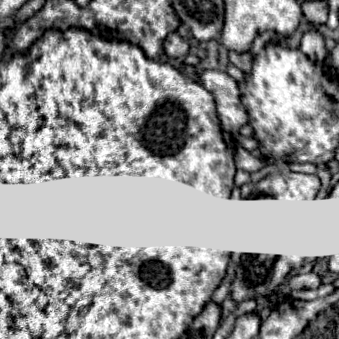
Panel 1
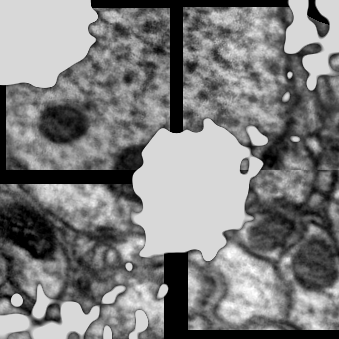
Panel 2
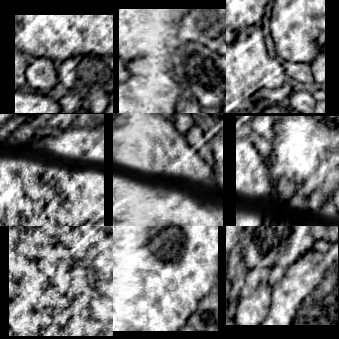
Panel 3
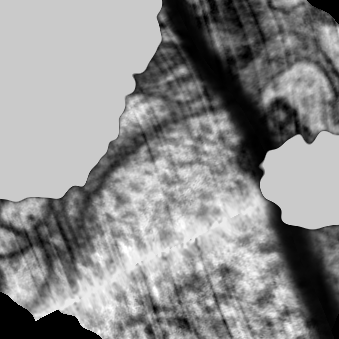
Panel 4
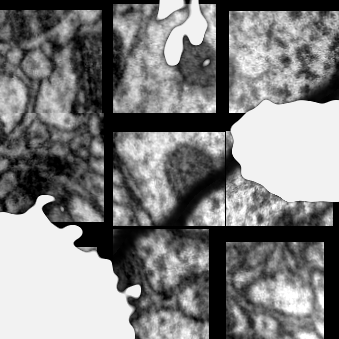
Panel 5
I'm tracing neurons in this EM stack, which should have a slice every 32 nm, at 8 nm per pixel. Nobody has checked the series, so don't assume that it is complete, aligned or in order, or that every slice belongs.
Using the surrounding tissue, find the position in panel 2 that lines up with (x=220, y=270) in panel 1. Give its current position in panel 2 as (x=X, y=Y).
(x=37, y=194)

